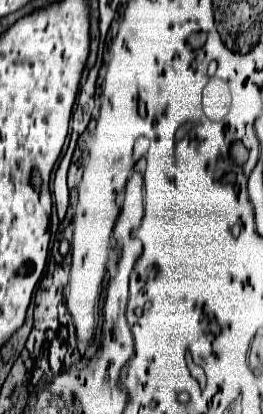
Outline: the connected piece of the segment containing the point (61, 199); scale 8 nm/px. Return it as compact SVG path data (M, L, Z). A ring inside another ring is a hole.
M72 140L66 150L65 155L58 164L58 170L54 174L54 184L52 184L52 192L54 192L54 204L56 204L56 212L60 221L66 216L66 208L68 208L68 186L66 186L66 172L70 166L73 153L76 147L76 141Z

